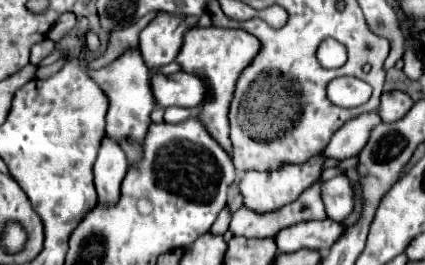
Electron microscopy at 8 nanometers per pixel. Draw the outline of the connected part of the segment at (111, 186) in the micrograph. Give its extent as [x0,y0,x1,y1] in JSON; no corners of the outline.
[93,136,127,206]

